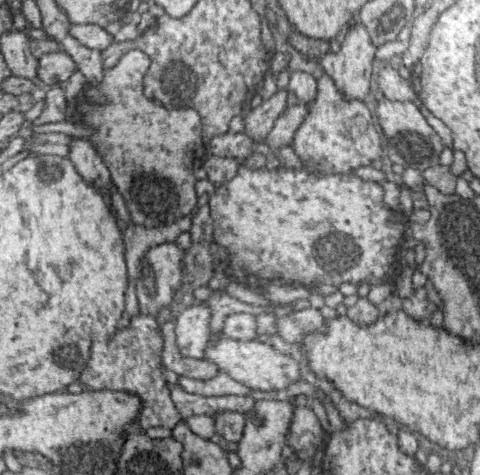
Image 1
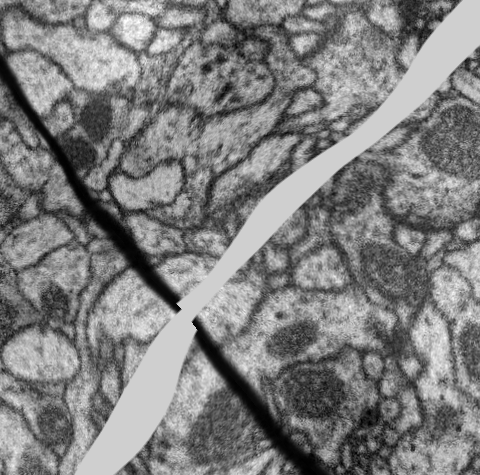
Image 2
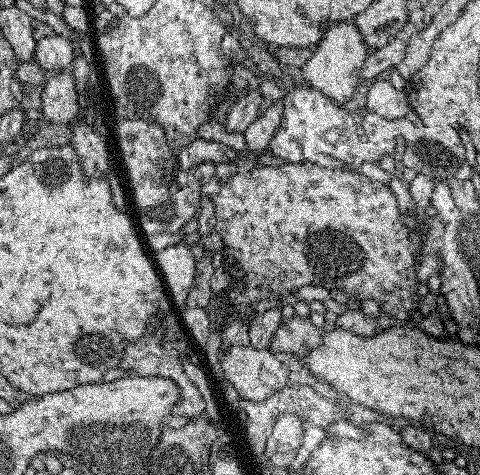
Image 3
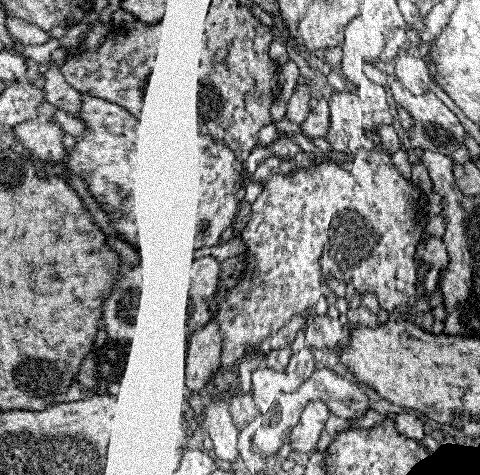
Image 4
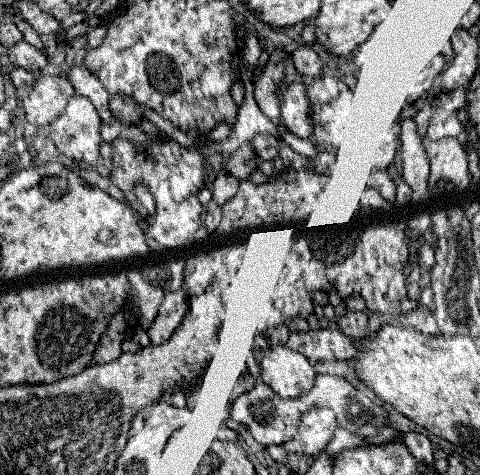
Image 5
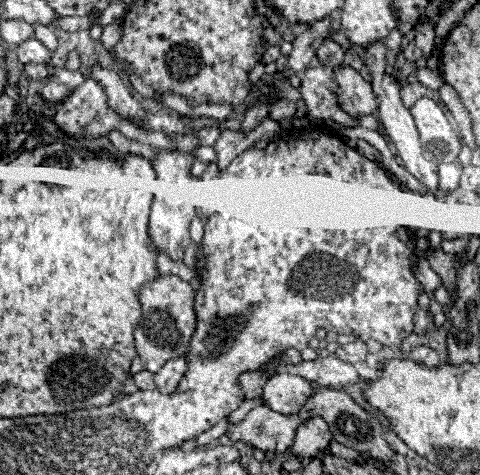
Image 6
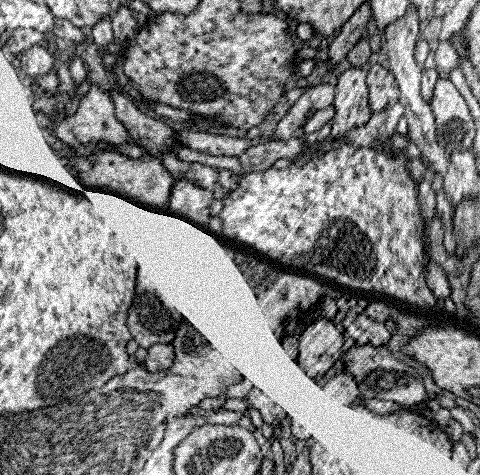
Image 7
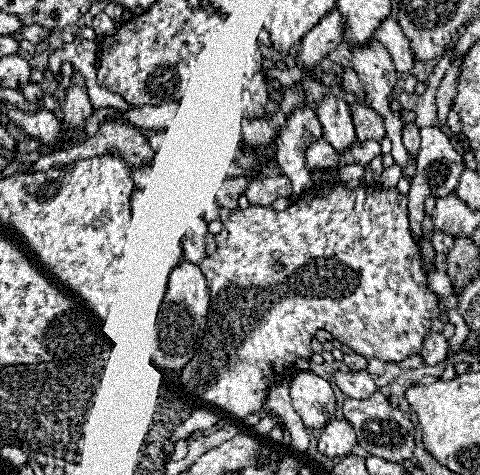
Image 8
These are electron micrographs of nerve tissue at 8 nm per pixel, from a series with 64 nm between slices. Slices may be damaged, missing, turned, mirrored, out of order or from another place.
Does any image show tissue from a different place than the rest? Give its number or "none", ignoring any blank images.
2

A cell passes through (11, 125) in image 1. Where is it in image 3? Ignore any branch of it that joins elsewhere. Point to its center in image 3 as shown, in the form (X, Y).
(12, 124)

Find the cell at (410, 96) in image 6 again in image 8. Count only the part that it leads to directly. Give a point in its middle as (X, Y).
(411, 137)

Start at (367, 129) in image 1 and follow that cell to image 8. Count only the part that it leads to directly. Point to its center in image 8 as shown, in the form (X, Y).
(367, 123)

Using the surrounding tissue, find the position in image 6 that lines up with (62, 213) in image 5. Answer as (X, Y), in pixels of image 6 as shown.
(58, 203)

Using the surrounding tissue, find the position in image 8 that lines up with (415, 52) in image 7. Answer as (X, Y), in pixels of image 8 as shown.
(396, 97)

